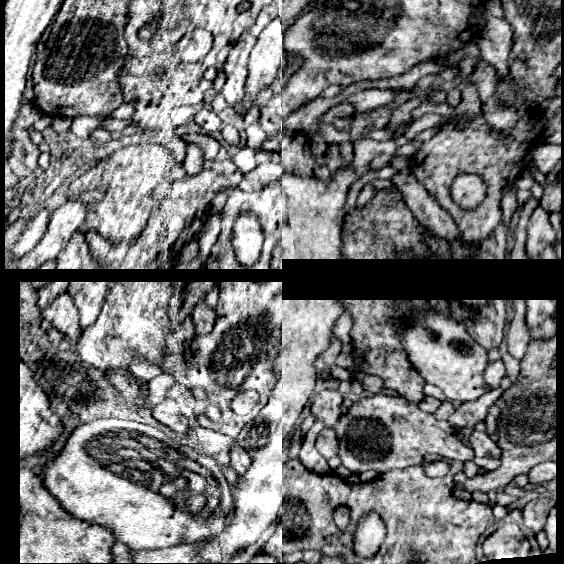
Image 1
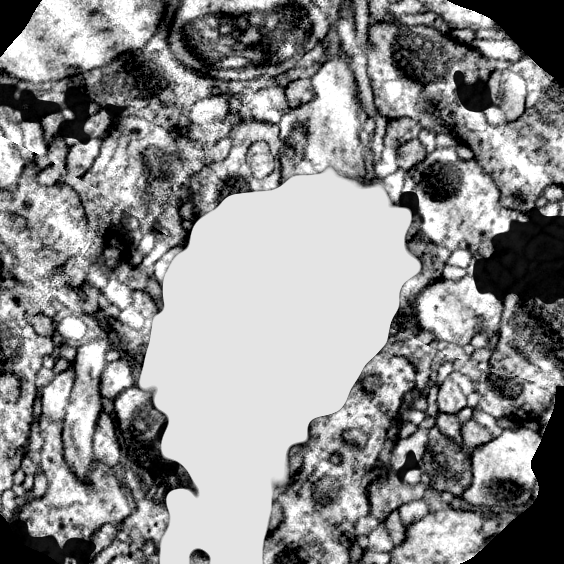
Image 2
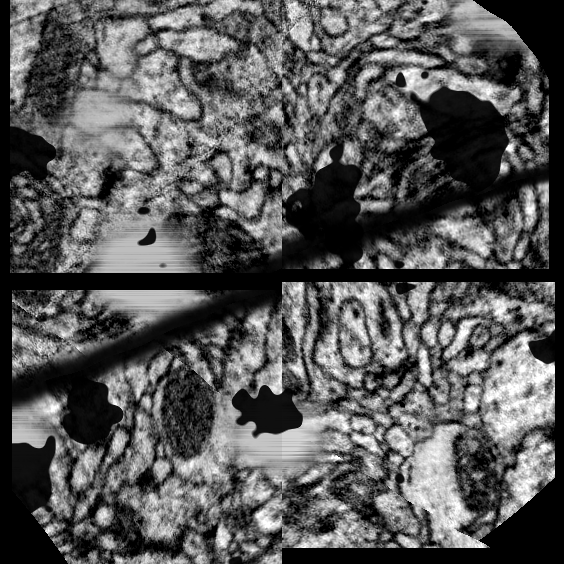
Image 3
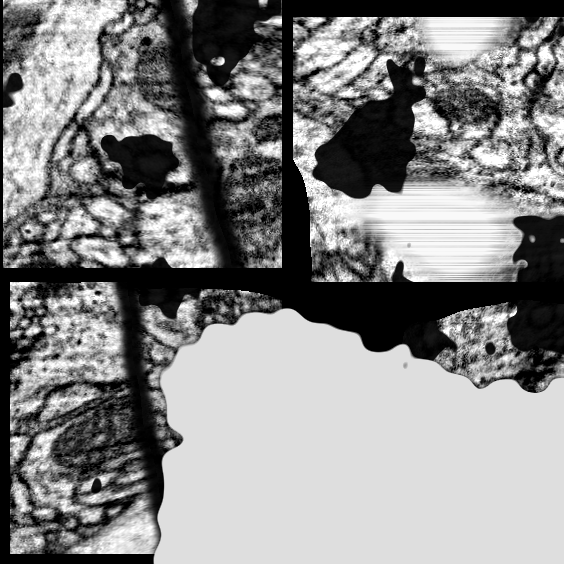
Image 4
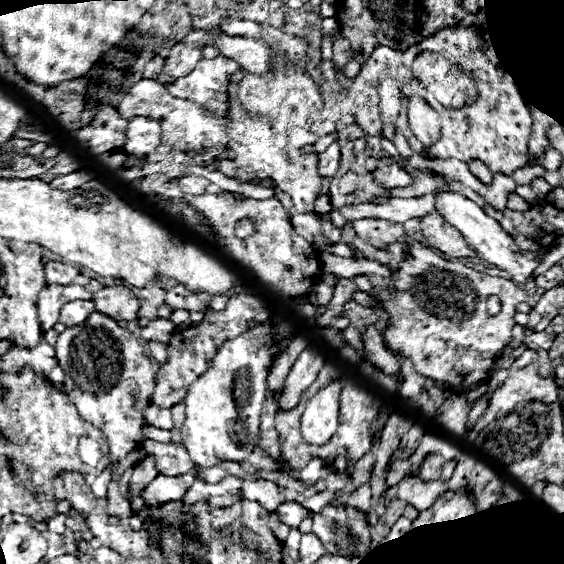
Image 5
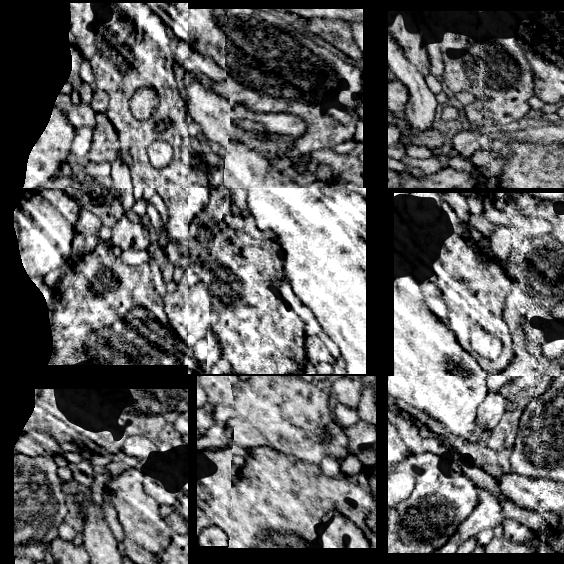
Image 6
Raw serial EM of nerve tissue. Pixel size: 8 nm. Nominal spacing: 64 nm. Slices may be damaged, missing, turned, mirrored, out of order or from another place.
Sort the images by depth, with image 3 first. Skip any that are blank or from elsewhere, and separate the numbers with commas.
3, 5, 1, 2, 6, 4

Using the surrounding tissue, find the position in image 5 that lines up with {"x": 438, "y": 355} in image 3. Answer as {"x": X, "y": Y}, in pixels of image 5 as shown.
{"x": 389, "y": 467}

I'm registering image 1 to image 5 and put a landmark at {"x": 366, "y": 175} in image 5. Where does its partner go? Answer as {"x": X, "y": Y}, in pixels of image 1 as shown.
{"x": 227, "y": 112}

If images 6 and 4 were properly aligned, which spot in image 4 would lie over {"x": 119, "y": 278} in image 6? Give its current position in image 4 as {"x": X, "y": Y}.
{"x": 259, "y": 131}

